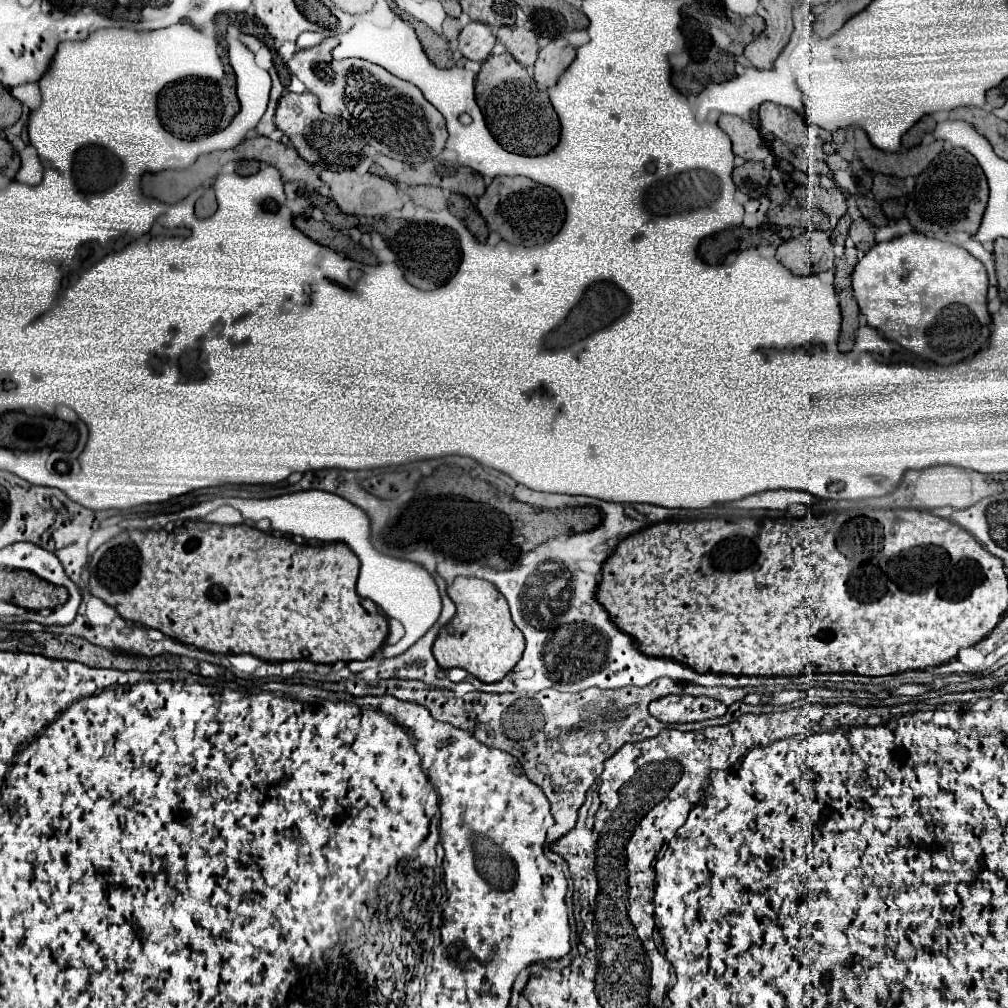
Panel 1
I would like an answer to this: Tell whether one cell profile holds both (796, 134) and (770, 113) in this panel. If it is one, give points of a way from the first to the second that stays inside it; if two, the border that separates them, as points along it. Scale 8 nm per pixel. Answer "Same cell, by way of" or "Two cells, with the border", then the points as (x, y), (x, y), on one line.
Same cell, by way of (787, 122)

